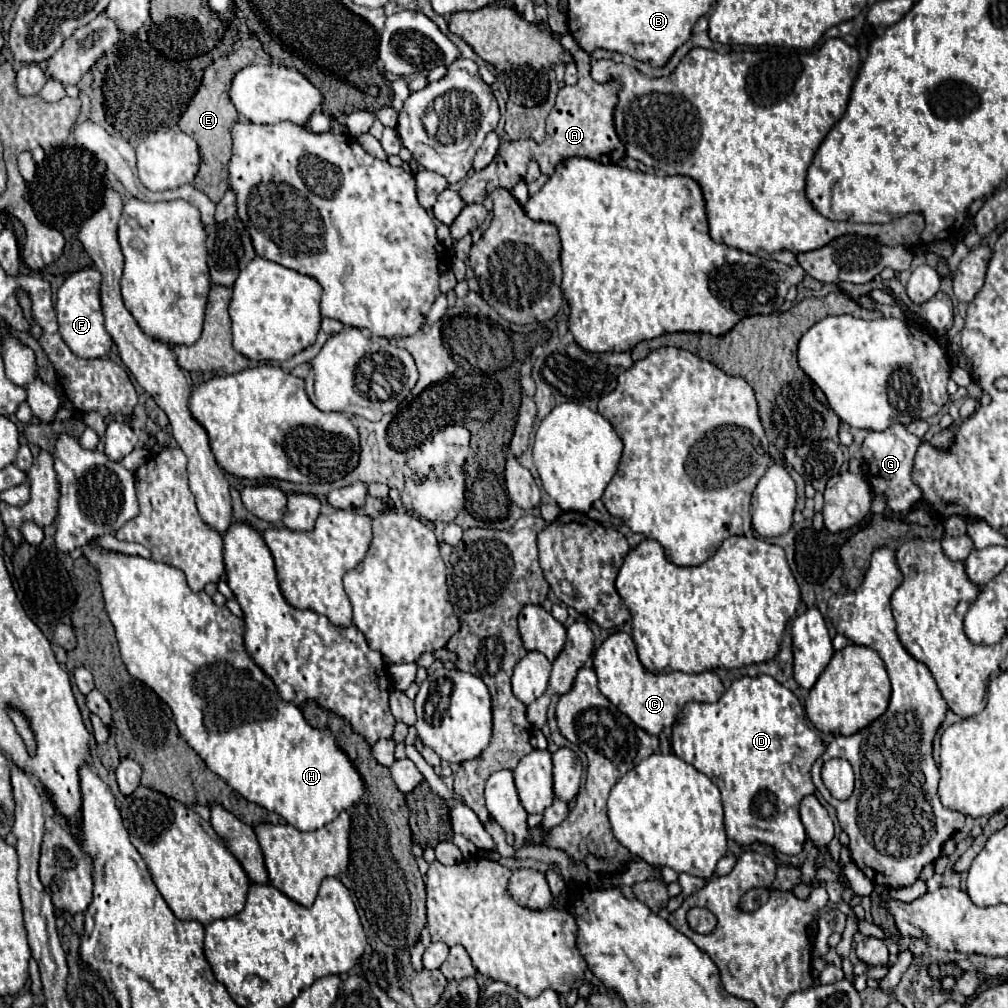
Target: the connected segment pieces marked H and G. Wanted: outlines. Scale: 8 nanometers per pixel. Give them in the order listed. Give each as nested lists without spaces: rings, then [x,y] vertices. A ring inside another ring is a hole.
[[[91,544],[85,546],[83,554],[99,570],[105,608],[115,626],[119,650],[129,674],[143,680],[169,704],[181,736],[187,738],[187,744],[233,790],[243,794],[249,802],[277,812],[303,832],[323,828],[335,820],[341,810],[351,808],[363,798],[365,782],[351,758],[339,748],[333,732],[327,728],[313,728],[299,706],[285,702],[273,680],[253,662],[243,644],[243,618],[231,614],[227,606],[219,608],[205,590],[193,592],[187,586],[183,572],[173,566]]]
[[[895,422],[885,432],[869,432],[861,444],[861,454],[867,464],[867,478],[875,494],[885,494],[889,512],[895,512],[895,514],[907,512],[917,500],[922,498],[919,488],[911,482],[913,458],[915,458],[915,450],[919,442],[921,440],[913,436],[903,424]]]

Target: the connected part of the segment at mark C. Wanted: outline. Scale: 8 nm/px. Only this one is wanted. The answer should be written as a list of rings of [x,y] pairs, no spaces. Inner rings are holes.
[[[625,632],[611,634],[593,654],[593,668],[599,678],[599,690],[607,696],[631,722],[643,728],[651,736],[659,736],[661,730],[671,728],[677,714],[689,702],[717,702],[723,694],[723,682],[715,672],[669,672],[669,674],[653,674],[643,668],[637,658],[635,642]]]

